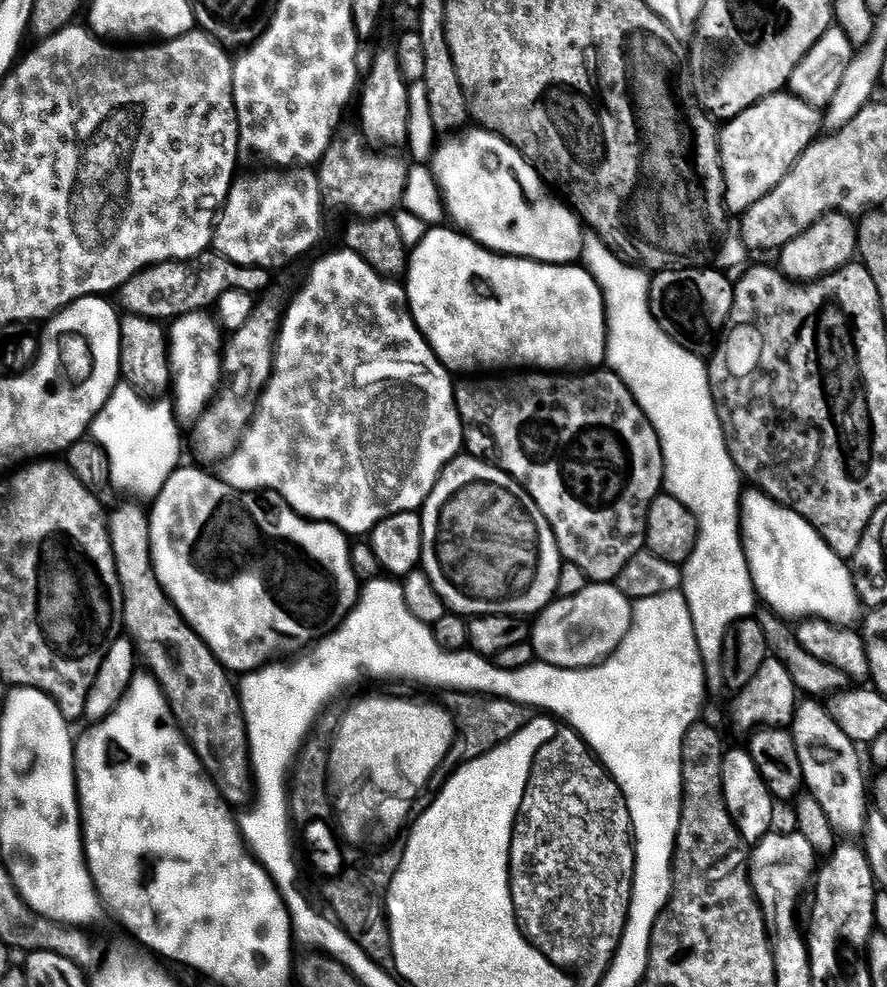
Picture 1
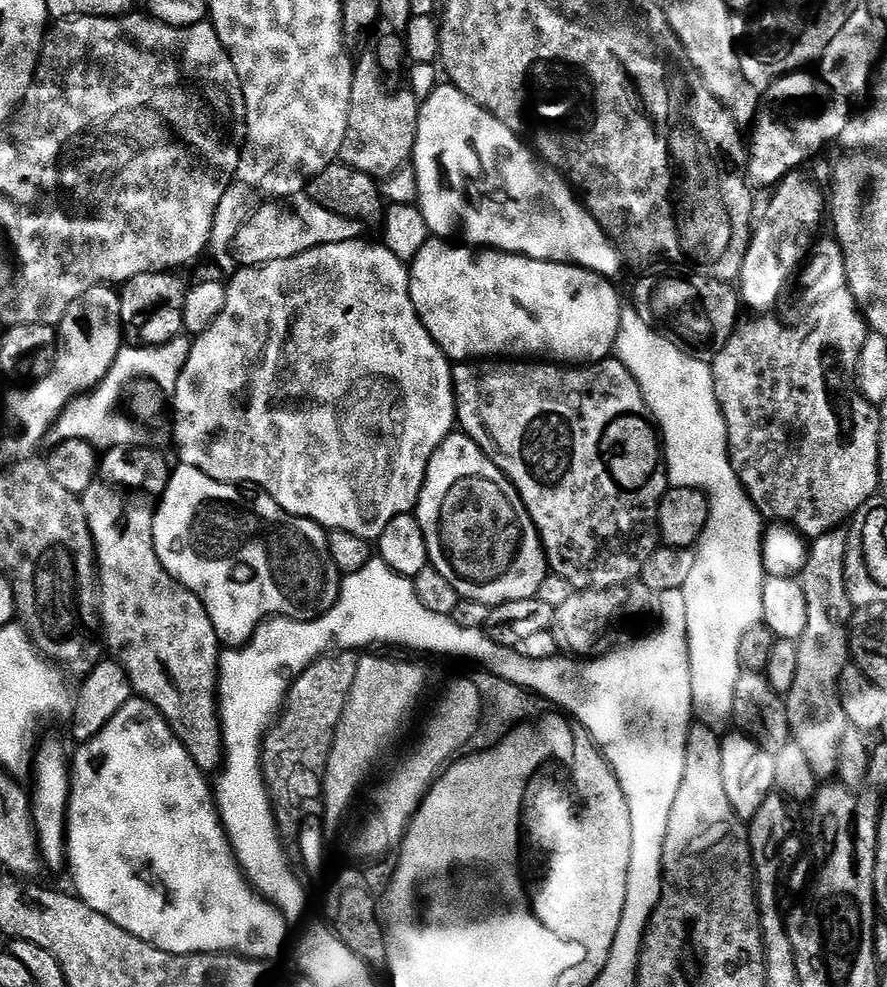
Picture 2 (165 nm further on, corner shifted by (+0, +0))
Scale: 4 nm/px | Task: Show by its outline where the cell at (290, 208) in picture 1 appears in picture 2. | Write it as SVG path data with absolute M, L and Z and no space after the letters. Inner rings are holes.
M301 194L261 204L238 230L230 252L231 255L236 255L237 265L258 268L261 264L278 262L282 258L294 258L318 246L326 246L334 242L350 242L361 239L361 236L362 225L359 221L340 217Z

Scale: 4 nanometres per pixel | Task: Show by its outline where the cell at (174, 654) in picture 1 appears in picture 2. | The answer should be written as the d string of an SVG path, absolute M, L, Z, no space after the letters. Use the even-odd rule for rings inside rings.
M109 449L103 453L98 464L98 475L96 481L82 494L88 529L92 531L92 545L96 547L96 567L98 569L98 583L100 586L100 623L102 625L102 640L108 643L111 659L120 661L130 678L133 689L143 699L152 703L155 708L164 715L166 721L172 728L172 733L180 739L182 746L194 758L201 772L212 774L223 765L224 762L224 728L220 724L220 705L218 703L218 677L220 675L220 654L222 645L214 626L210 622L210 614L203 602L193 594L189 588L179 584L165 568L158 558L154 546L154 518L156 517L156 505L164 491L168 489L168 478L170 467L162 460L158 453L139 449Z

